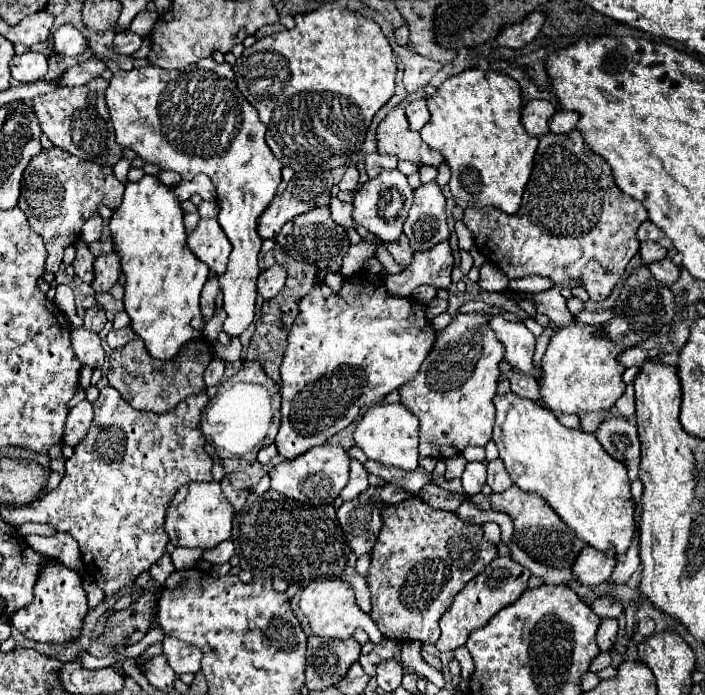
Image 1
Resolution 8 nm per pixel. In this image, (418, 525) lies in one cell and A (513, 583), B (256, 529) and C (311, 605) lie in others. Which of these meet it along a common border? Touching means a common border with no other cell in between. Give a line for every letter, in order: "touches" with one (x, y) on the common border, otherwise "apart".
A: touches (456, 595)
B: touches (369, 594)
C: touches (376, 625)

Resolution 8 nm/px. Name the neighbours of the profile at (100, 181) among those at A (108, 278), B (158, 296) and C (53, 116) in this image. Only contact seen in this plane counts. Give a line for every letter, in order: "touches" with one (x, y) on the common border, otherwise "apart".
A: apart
B: touches (122, 197)
C: touches (81, 157)

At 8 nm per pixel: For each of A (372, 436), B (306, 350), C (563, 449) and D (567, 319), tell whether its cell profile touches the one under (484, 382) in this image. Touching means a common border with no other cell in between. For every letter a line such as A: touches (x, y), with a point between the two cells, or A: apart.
A: touches (418, 425)
B: touches (421, 363)
C: touches (495, 416)
D: apart

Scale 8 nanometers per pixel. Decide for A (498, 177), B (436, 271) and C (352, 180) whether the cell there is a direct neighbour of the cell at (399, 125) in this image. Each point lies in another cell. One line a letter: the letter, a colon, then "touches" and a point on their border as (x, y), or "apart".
A: touches (432, 146)
B: apart
C: apart

